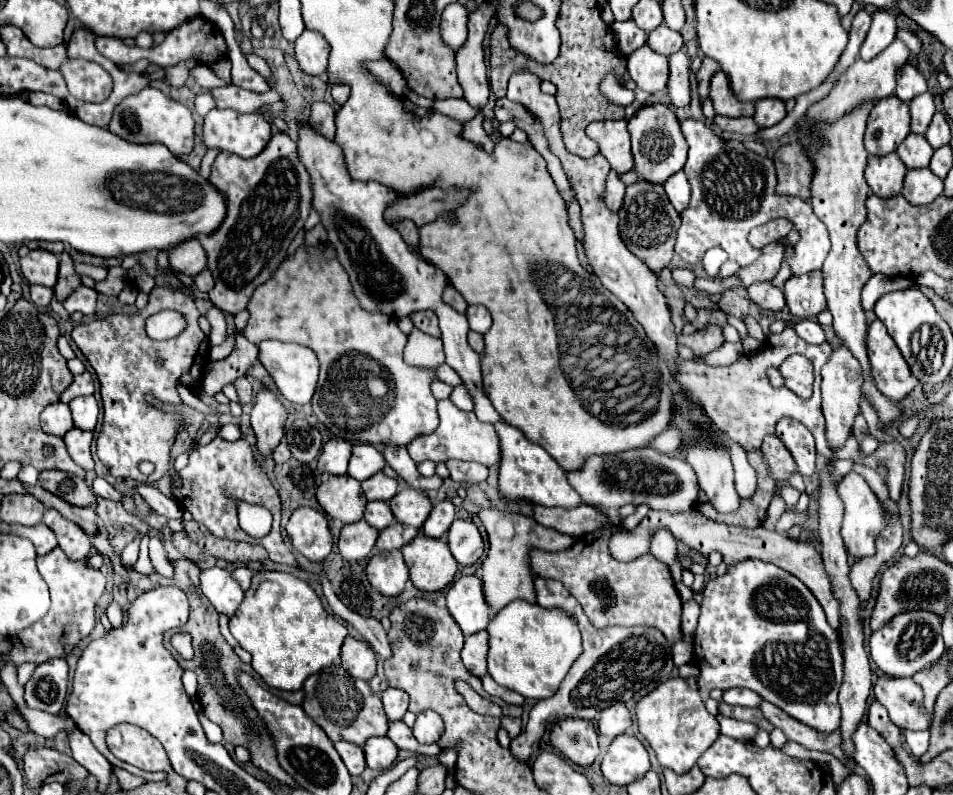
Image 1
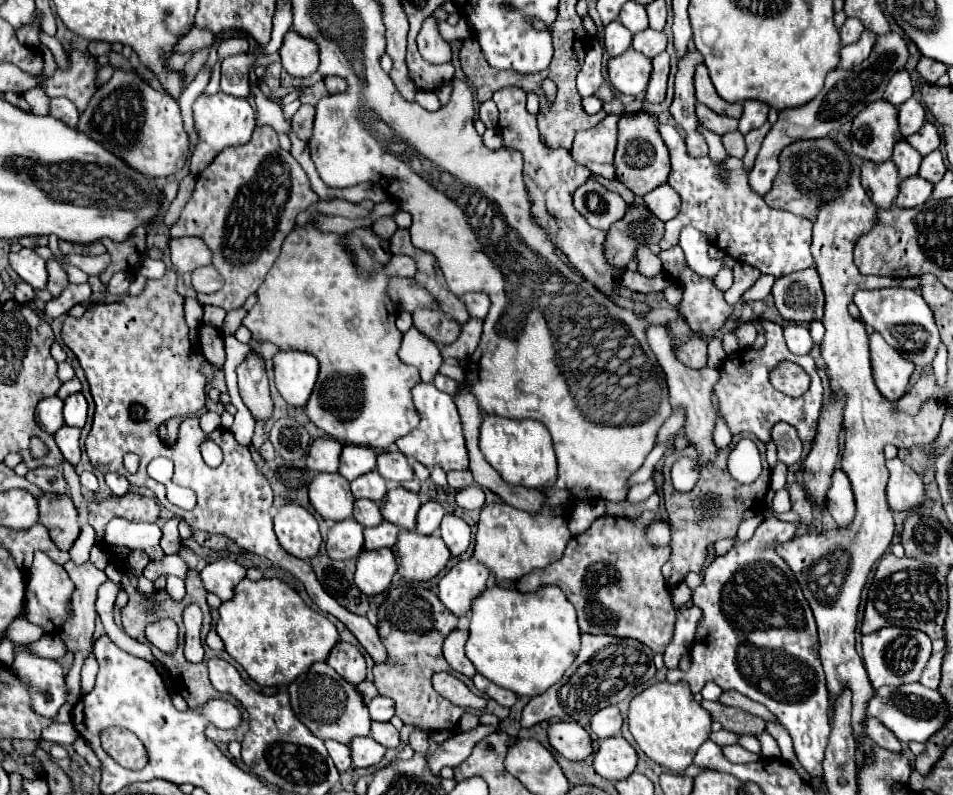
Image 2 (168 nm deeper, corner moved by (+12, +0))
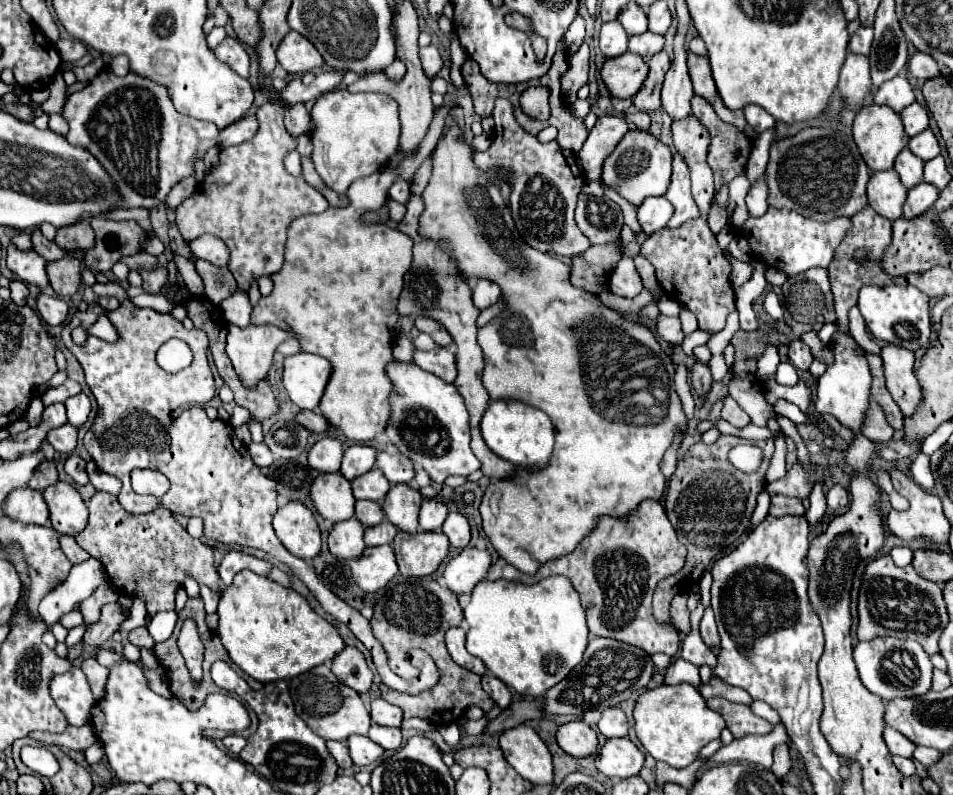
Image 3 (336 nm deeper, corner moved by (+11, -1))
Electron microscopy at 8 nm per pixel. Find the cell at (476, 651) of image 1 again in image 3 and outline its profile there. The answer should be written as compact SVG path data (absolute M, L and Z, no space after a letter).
M449 628L445 634L445 644L449 650L449 656L453 658L453 662L457 662L459 666L483 676L487 672L487 668L483 666L483 662L475 656L471 656L465 650L465 630L463 628Z

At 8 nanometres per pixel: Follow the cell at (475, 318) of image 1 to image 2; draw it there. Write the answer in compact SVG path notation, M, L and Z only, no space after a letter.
M466 293L462 297L462 301L464 301L470 317L484 319L486 313L488 313L488 309L490 309L490 297L486 293Z

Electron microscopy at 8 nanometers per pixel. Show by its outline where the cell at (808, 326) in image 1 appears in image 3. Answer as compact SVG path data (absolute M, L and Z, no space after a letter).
M801 338L791 340L791 344L789 344L789 360L797 370L809 370L811 362L813 362L813 354L809 354L809 348L805 346L805 342L801 342Z

